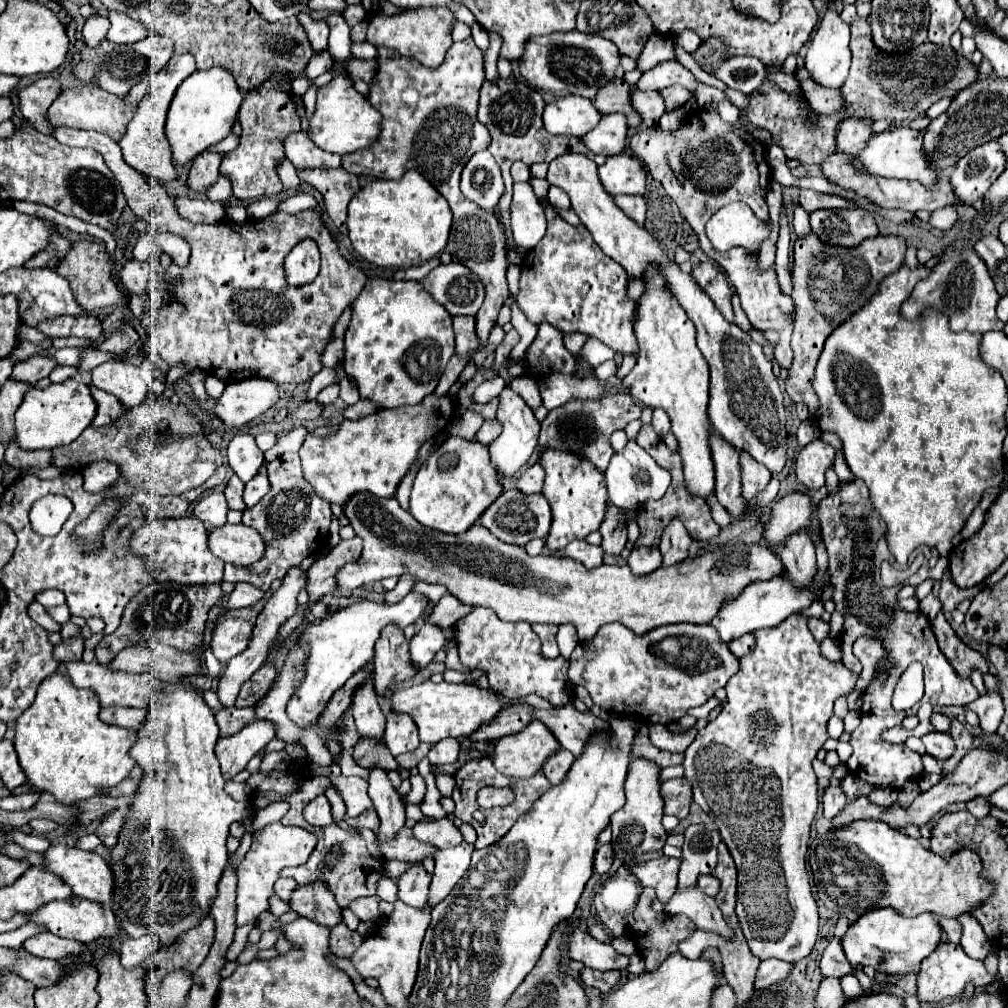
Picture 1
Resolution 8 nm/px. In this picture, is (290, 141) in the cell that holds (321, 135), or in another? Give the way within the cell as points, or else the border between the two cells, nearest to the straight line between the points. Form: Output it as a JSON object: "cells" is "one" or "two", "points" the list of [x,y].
{"cells":"two","points":[[308,134],[309,138],[313,140],[313,142],[317,146],[319,146],[319,148],[325,150],[325,152],[342,155]]}

